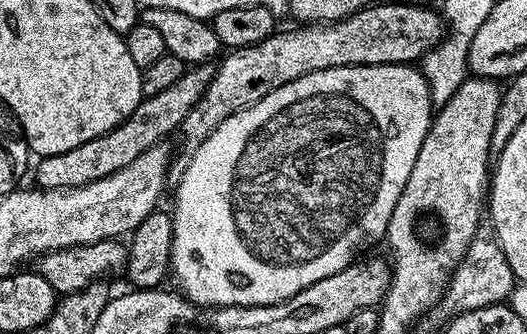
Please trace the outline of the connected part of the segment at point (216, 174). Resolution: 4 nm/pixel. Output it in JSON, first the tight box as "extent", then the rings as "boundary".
{"extent":[170,63,432,307],"boundary":[[[411,63],[346,65],[313,71],[309,75],[301,75],[301,79],[293,79],[293,83],[285,83],[269,91],[265,99],[229,115],[229,119],[225,119],[211,132],[209,139],[202,141],[193,150],[190,154],[191,162],[188,160],[184,164],[183,175],[174,186],[170,272],[173,277],[175,273],[175,281],[180,285],[178,288],[182,296],[204,307],[272,305],[297,295],[297,291],[305,291],[305,287],[321,279],[329,279],[329,275],[337,275],[337,271],[352,264],[362,254],[359,253],[362,249],[369,248],[374,241],[382,242],[386,238],[393,207],[397,207],[397,199],[401,199],[401,191],[405,191],[409,171],[413,171],[413,163],[417,163],[417,151],[421,151],[421,143],[429,131],[432,116],[431,88],[423,77],[422,68]]]}

